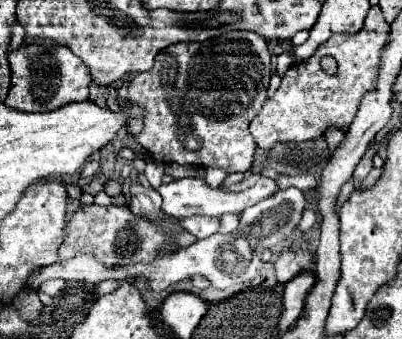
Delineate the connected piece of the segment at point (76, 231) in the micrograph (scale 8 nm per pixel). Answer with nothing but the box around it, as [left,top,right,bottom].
[59,204,169,266]

